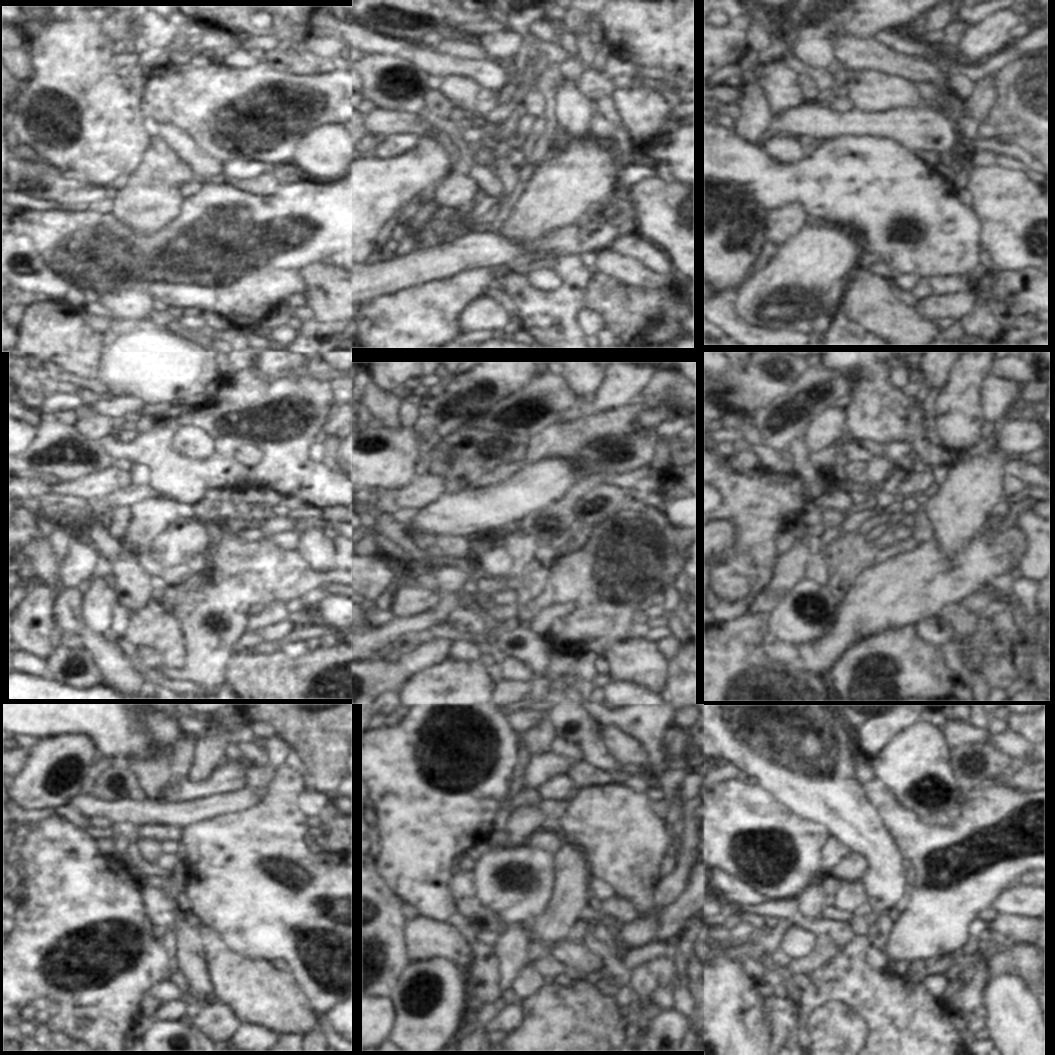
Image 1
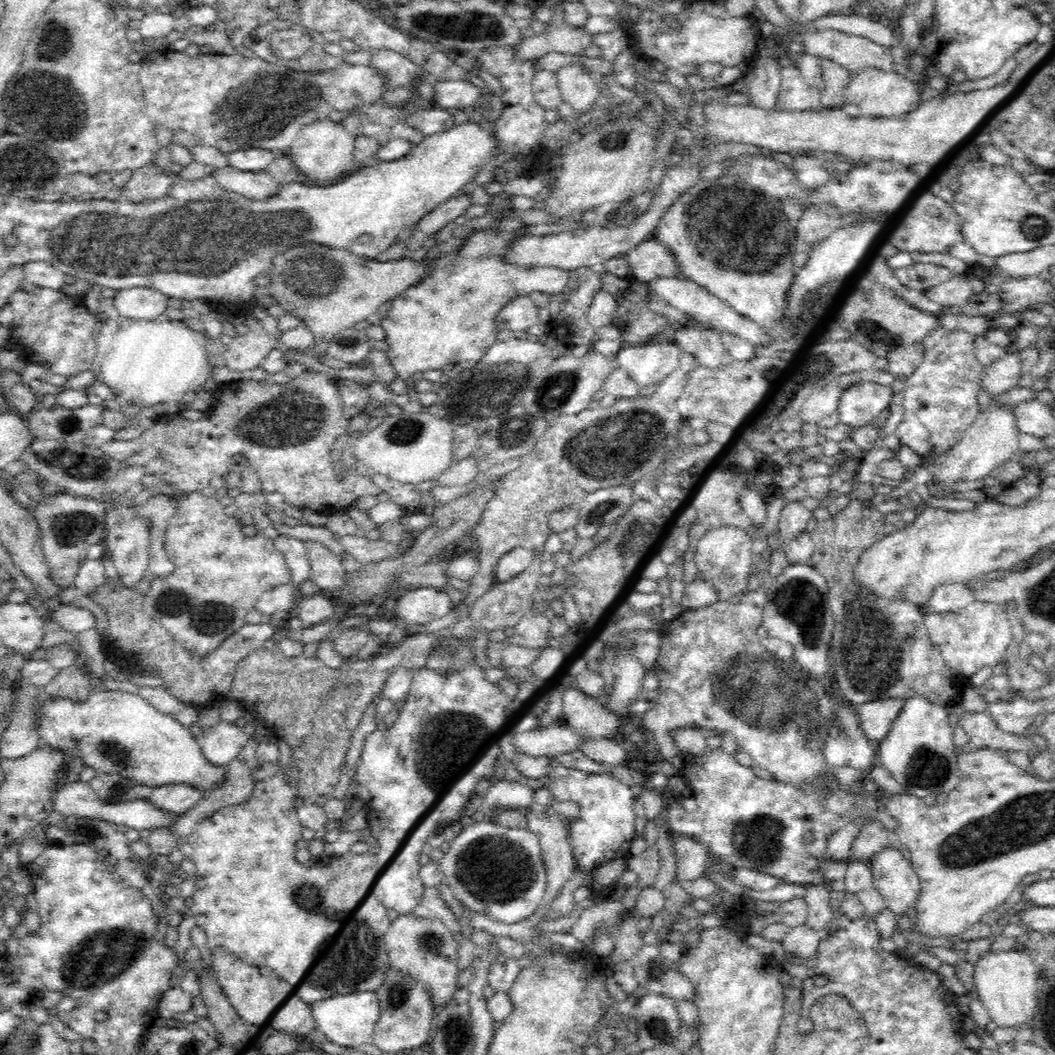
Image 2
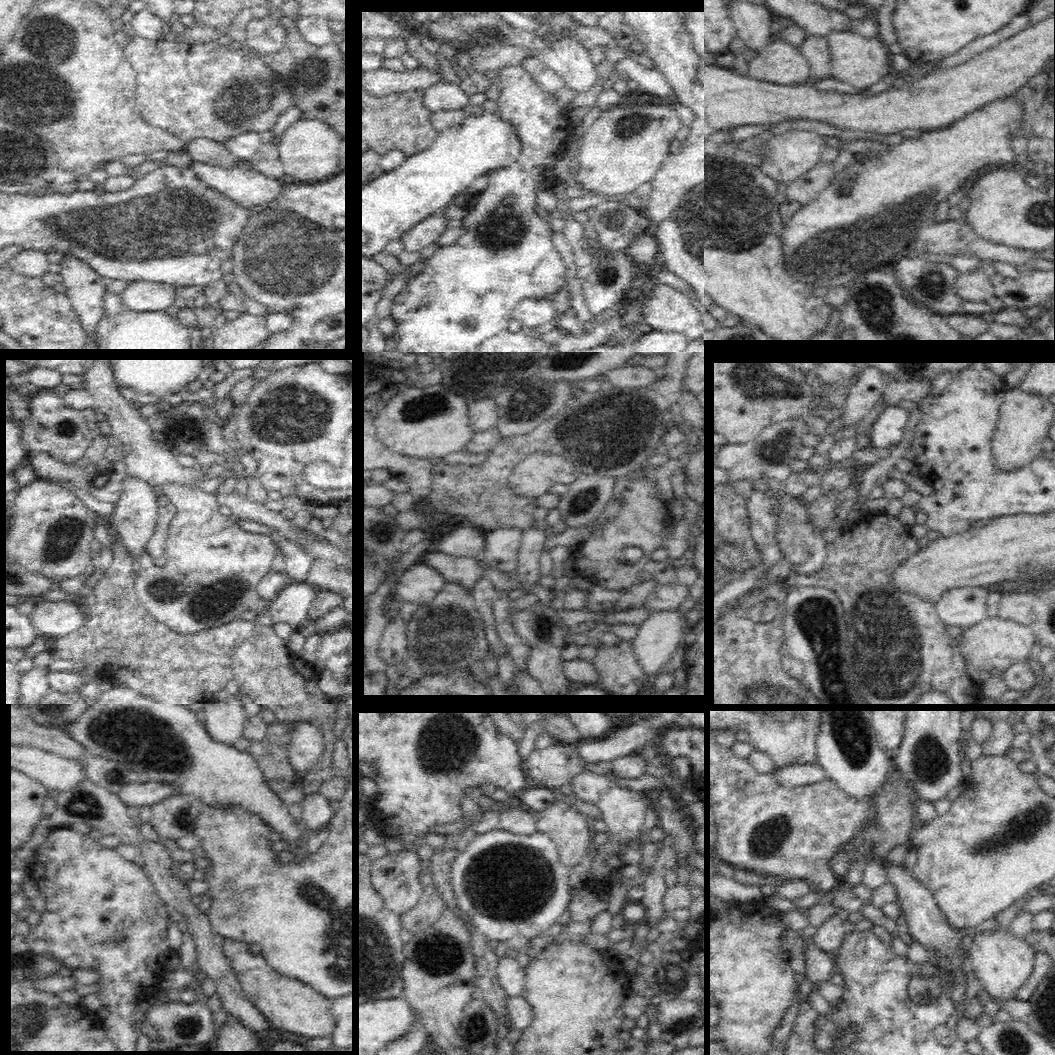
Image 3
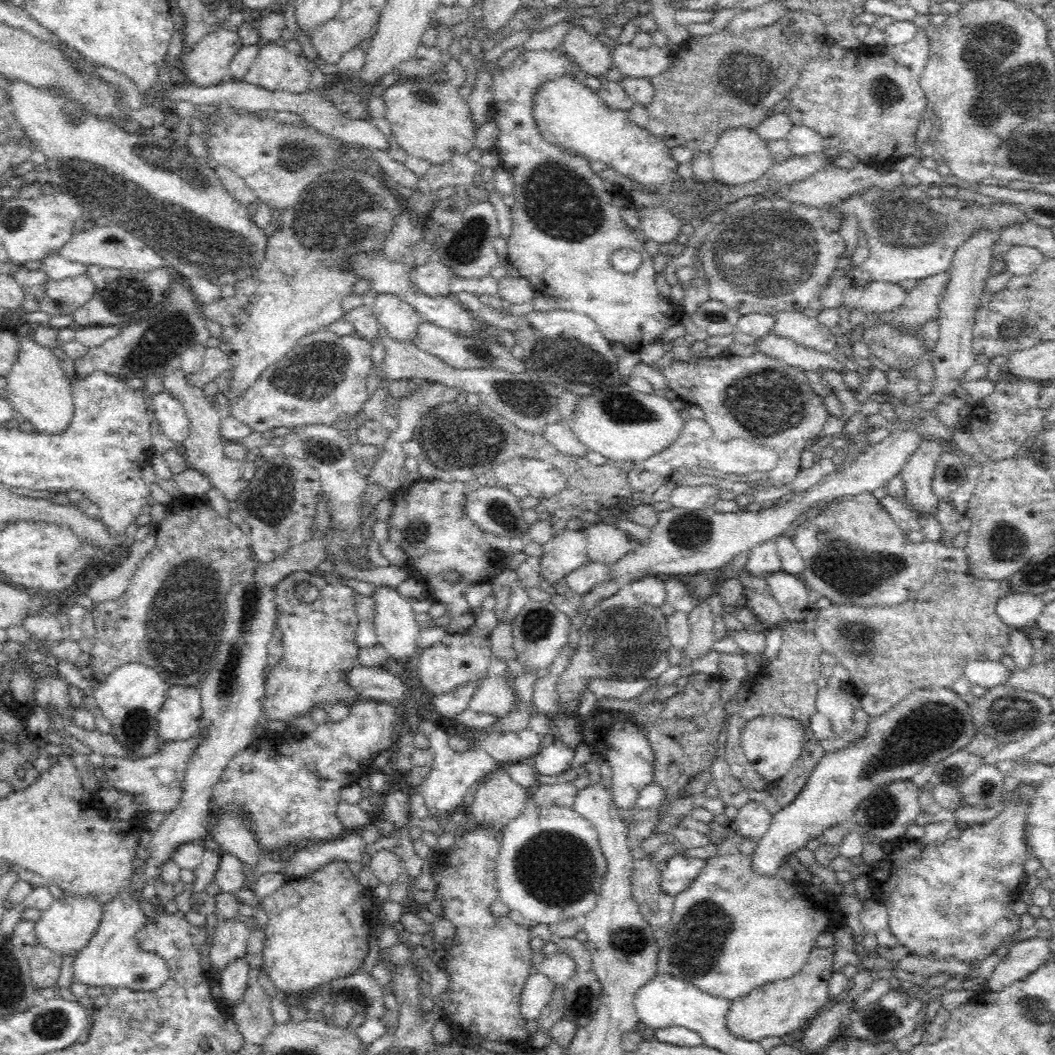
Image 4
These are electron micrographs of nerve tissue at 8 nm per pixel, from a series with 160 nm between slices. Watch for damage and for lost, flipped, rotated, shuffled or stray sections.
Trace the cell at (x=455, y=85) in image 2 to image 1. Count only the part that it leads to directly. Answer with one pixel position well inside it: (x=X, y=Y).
(x=462, y=91)

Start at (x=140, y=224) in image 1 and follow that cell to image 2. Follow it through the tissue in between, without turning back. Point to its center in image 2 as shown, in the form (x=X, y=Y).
(x=151, y=182)

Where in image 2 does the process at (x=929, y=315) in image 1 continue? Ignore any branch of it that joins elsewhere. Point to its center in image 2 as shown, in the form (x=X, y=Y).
(x=954, y=293)

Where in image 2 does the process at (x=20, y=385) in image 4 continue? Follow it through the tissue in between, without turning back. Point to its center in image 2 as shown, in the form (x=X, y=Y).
(x=995, y=437)

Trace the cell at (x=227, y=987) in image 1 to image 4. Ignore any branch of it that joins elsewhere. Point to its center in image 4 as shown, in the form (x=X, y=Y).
(x=778, y=1008)

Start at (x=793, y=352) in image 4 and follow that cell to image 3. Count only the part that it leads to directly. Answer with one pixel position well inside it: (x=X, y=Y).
(x=293, y=267)

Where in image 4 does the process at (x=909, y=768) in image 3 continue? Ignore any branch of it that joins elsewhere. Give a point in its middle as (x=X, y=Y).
(x=130, y=698)

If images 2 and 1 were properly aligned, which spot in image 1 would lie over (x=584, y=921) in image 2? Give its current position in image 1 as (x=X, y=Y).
(x=603, y=924)

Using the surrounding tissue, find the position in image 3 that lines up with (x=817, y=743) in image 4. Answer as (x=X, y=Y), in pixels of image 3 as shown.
(x=247, y=739)

